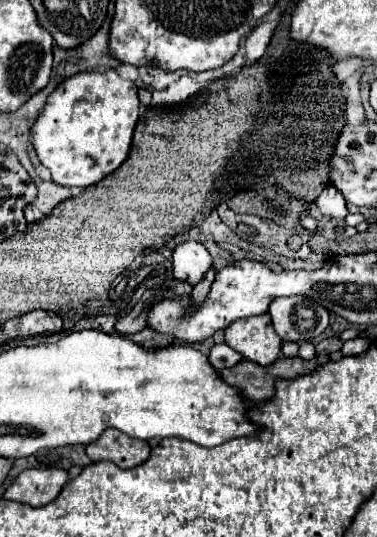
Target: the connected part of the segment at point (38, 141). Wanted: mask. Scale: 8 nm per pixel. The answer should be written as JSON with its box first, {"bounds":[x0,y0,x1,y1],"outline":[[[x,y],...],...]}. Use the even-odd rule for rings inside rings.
{"bounds":[31,70,139,188],"outline":[[[115,70],[105,72],[77,72],[75,76],[69,76],[55,88],[39,116],[35,118],[35,124],[31,126],[31,142],[37,152],[37,158],[43,166],[49,168],[51,178],[61,186],[79,186],[87,188],[103,180],[107,174],[115,172],[127,158],[131,148],[131,136],[135,130],[139,118],[139,98],[137,98],[137,86],[131,80],[121,78]]]}

